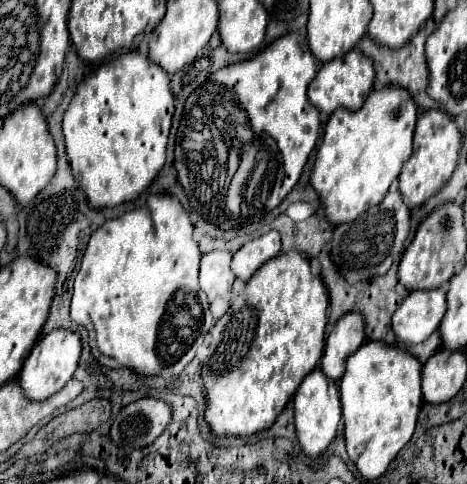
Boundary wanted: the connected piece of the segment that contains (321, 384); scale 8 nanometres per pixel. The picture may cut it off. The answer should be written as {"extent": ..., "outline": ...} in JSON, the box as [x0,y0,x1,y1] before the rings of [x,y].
{"extent":[294,369,342,457],"outline":[[[314,369],[304,377],[304,381],[298,387],[296,397],[294,397],[296,435],[302,445],[302,451],[308,457],[318,457],[330,445],[330,441],[336,437],[338,423],[342,419],[342,403],[340,403],[338,385],[328,385],[328,383],[330,383],[330,379],[320,369]]]}

